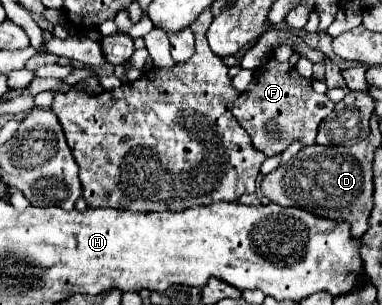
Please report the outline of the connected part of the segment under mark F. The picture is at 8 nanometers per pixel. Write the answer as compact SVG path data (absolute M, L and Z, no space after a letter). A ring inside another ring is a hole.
M267 59L255 69L251 83L235 101L233 115L247 129L253 147L265 153L265 157L273 157L281 155L293 141L301 141L303 149L315 145L319 123L333 111L333 107L335 103L327 95L315 93L311 81L301 77L293 65Z

